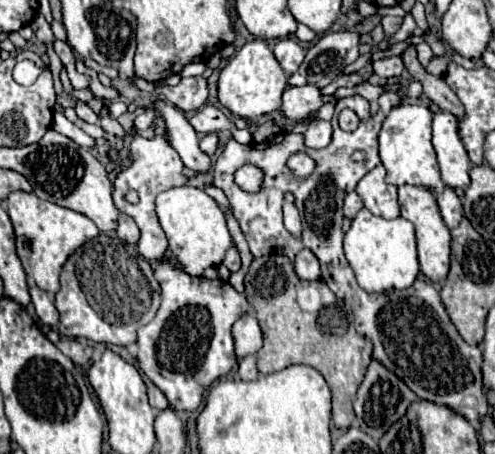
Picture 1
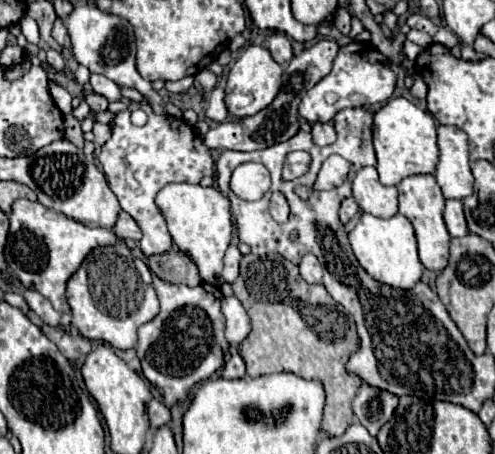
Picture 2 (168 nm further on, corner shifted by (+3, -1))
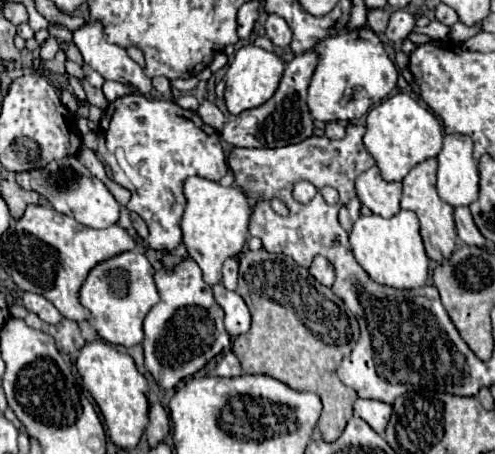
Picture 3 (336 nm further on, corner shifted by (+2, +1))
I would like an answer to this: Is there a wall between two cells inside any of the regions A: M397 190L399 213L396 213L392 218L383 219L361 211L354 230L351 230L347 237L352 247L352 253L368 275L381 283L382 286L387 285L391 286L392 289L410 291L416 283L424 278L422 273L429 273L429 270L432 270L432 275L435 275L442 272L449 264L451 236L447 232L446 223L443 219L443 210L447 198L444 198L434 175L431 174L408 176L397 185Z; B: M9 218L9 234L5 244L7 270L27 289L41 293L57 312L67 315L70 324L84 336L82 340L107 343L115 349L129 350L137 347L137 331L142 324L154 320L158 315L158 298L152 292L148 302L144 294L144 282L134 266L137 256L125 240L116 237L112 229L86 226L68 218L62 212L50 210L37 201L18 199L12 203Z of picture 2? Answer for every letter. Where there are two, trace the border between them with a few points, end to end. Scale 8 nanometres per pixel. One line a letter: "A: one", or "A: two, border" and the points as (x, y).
A: two, border (398, 213), (401, 213), (411, 224), (416, 240), (418, 259), (426, 271)
B: two, border (118, 238), (114, 243), (94, 247), (66, 281), (64, 295), (69, 307), (67, 315)

